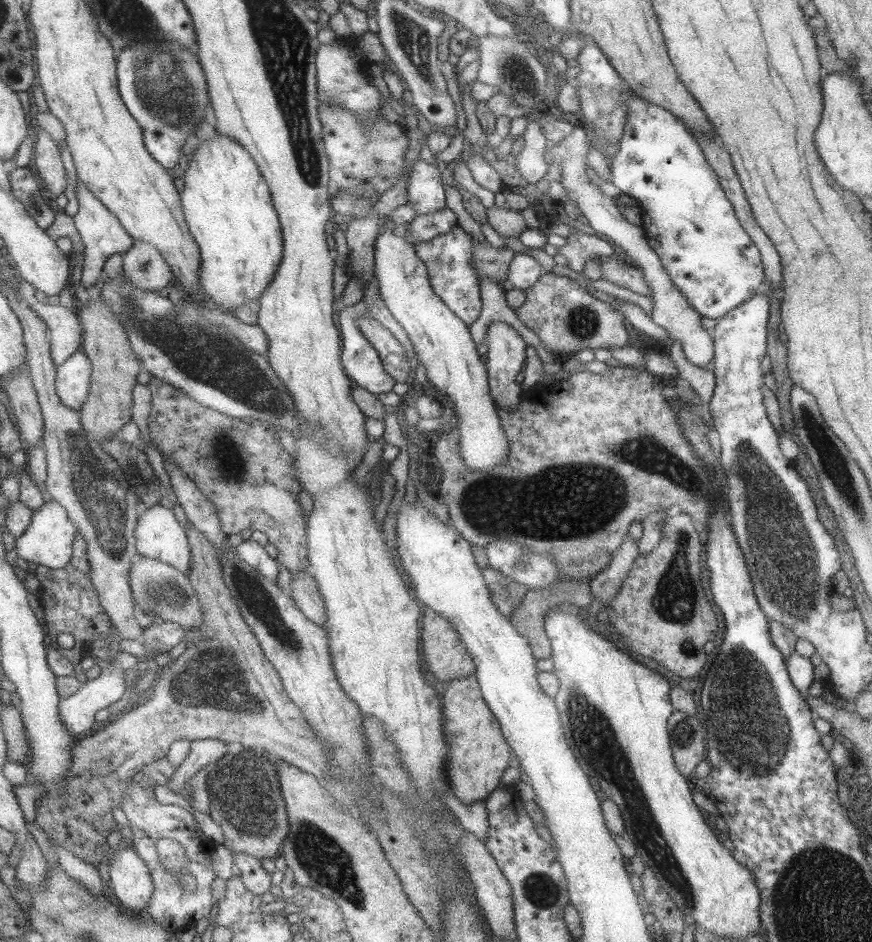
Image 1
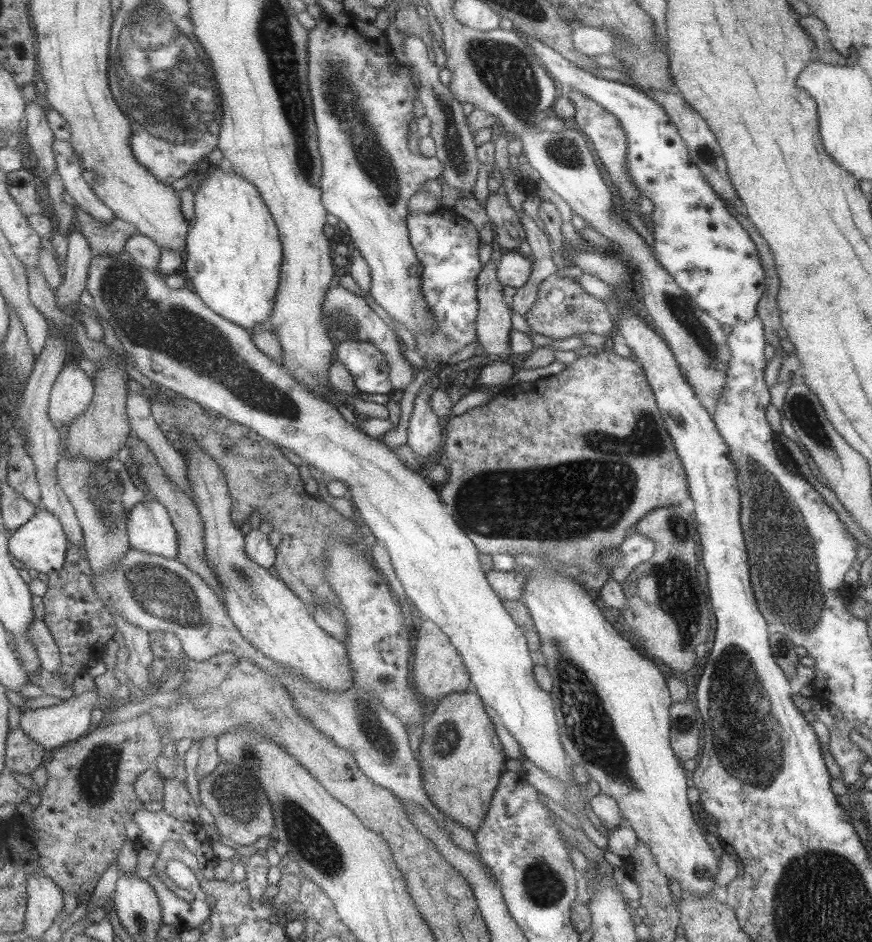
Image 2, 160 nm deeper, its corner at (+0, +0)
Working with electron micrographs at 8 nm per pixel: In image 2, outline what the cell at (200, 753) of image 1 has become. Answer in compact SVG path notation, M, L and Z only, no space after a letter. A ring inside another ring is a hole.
M178 778L165 780L162 810L175 820L202 825L196 804L189 797L186 787Z

